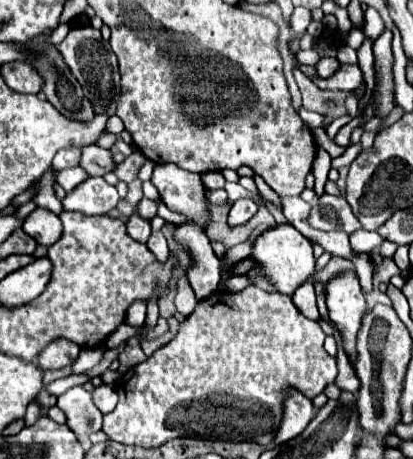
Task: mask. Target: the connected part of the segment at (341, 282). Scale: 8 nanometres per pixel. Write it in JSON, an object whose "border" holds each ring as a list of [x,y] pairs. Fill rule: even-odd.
{"border":[[[341,271],[331,281],[325,283],[327,287],[327,307],[329,319],[335,323],[343,337],[343,347],[353,359],[355,355],[355,335],[361,325],[361,317],[365,315],[365,297],[359,285],[359,277],[355,271]]]}

